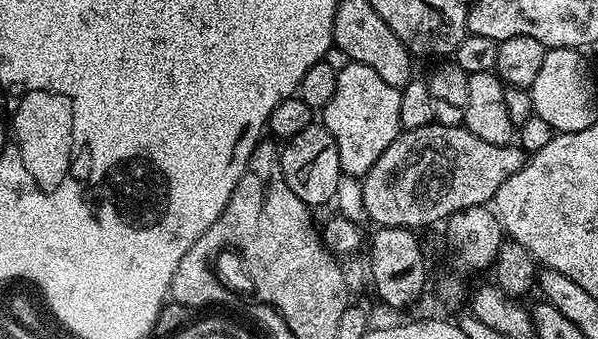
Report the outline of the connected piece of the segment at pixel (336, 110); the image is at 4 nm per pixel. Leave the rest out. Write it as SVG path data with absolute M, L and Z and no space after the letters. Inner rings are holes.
M345 61L343 65L324 106L322 124L330 136L334 136L334 144L338 144L341 171L351 178L363 179L364 174L374 168L378 156L382 156L402 132L400 90L386 84L386 80L382 80L374 68L366 68L366 64Z

